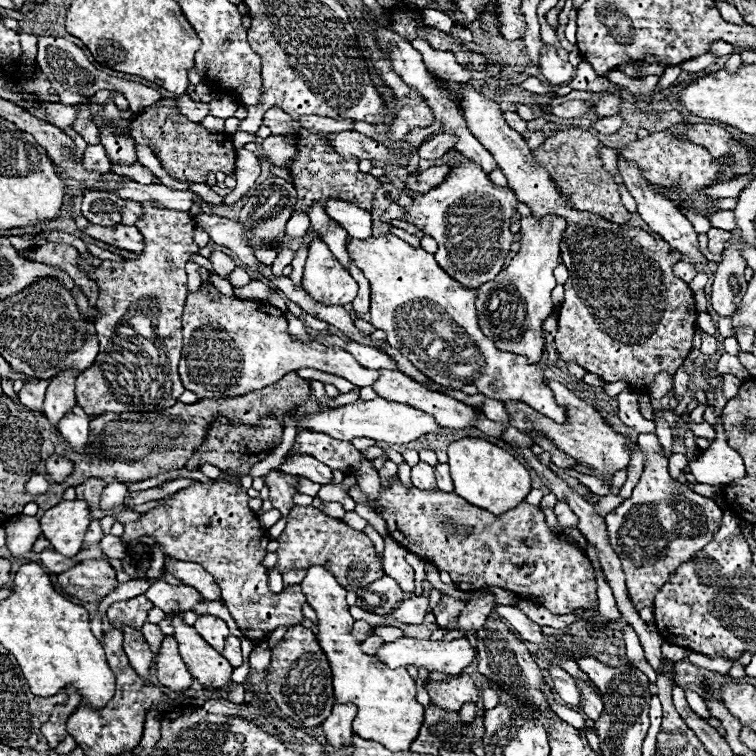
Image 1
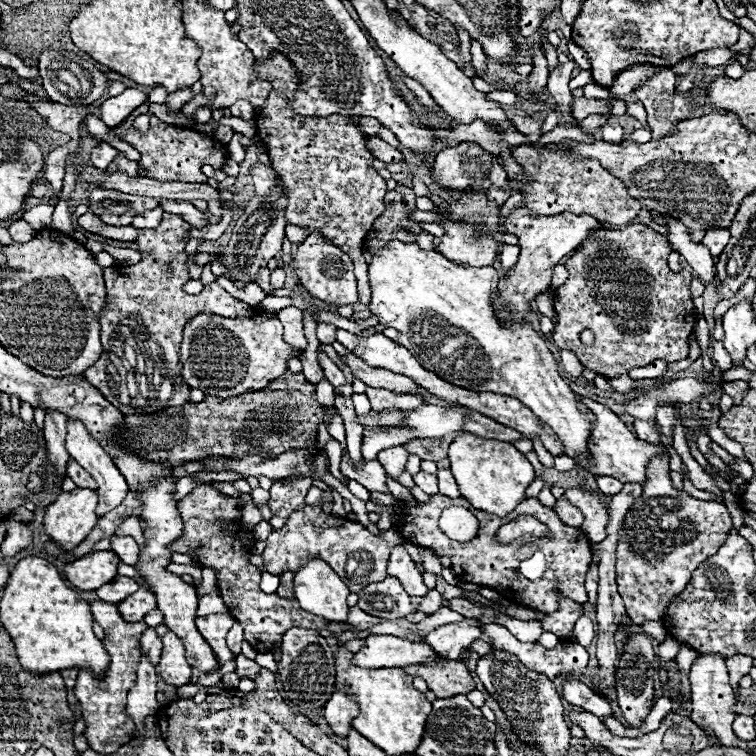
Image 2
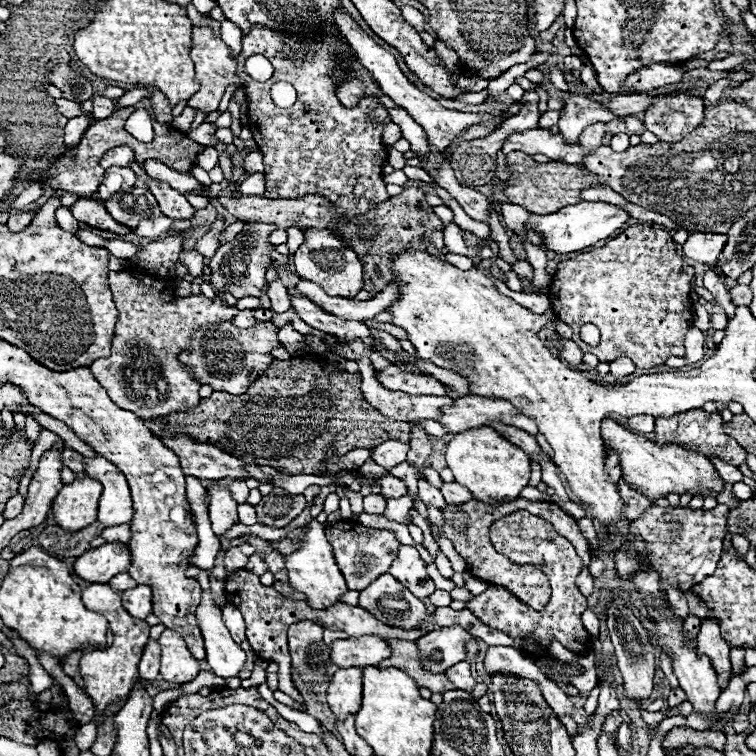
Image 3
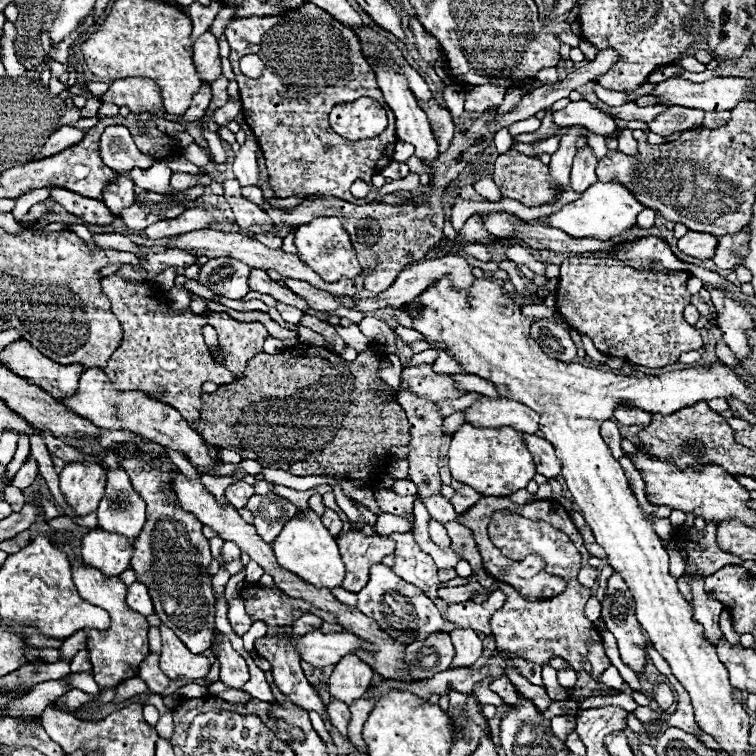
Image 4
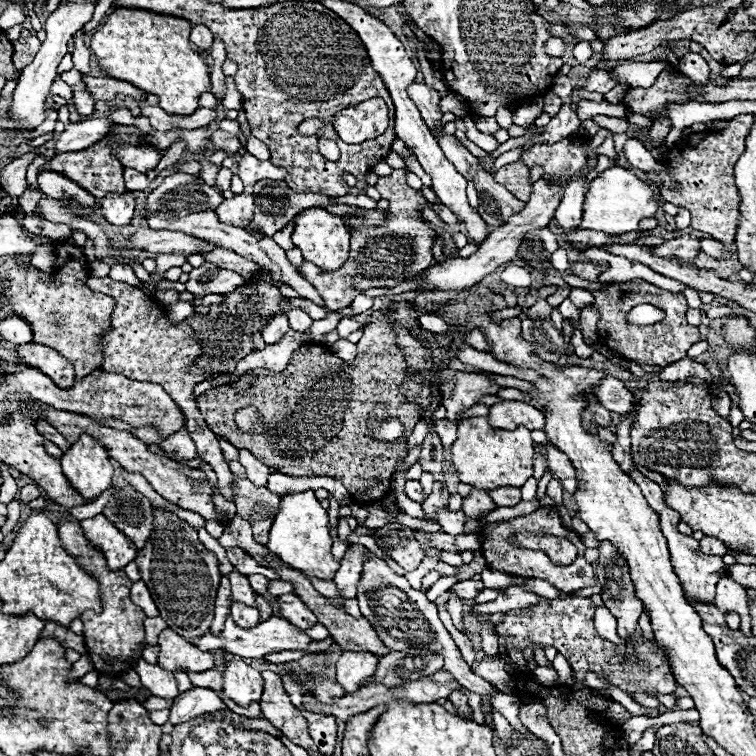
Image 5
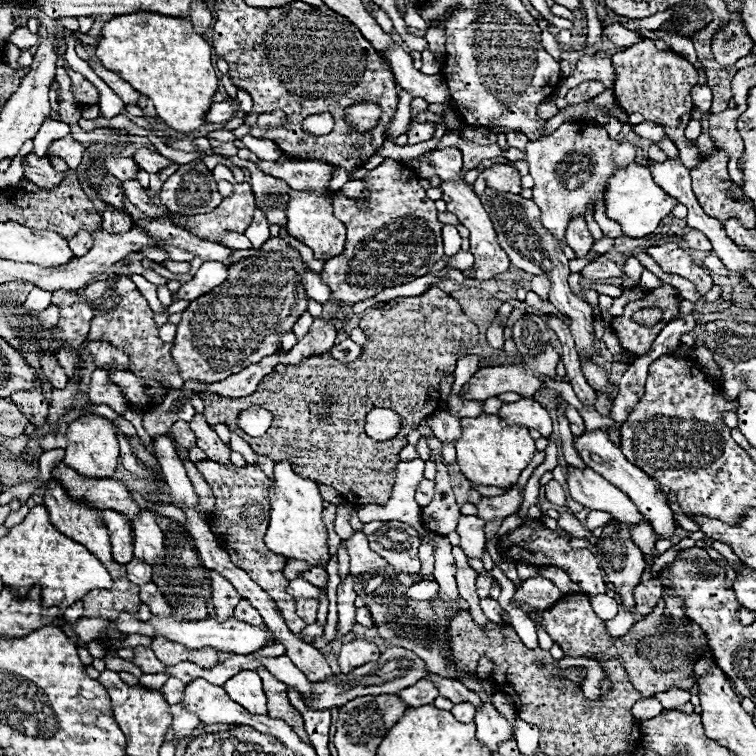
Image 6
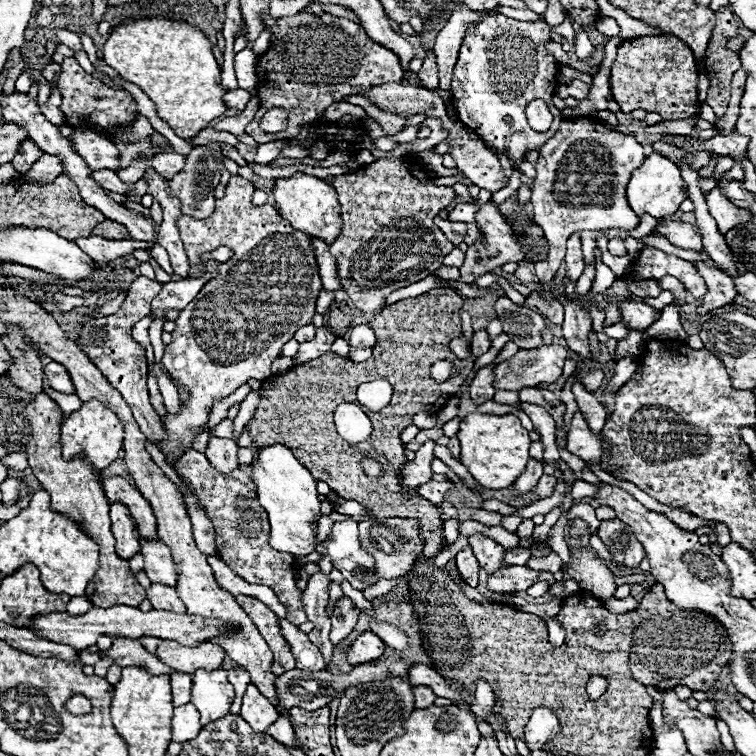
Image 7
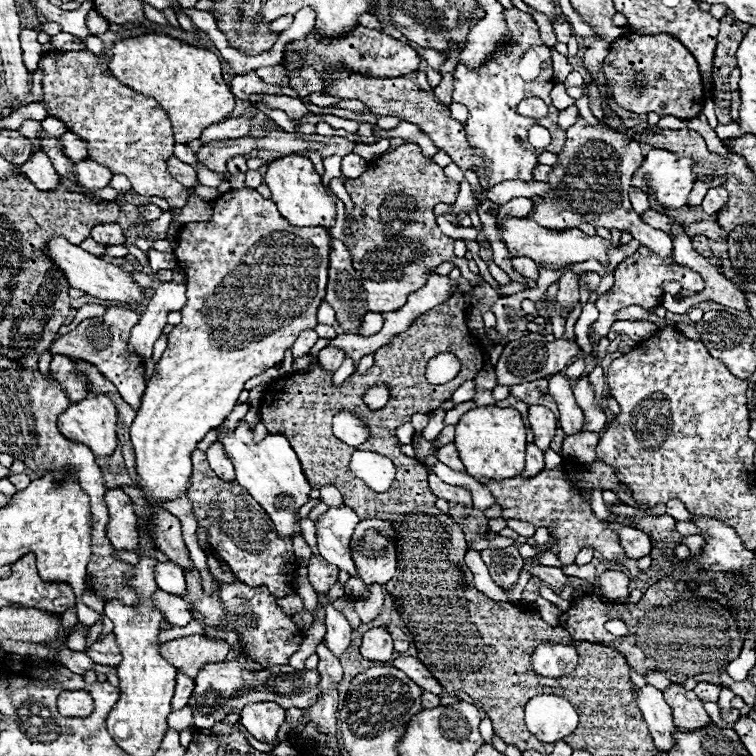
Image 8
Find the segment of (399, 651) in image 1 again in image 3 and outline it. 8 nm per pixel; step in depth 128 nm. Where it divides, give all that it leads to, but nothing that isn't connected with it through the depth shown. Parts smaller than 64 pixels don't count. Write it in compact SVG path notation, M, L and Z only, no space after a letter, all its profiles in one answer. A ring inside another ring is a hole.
M358 636L346 640L334 640L330 646L330 660L340 668L350 666L378 666L382 660L390 658L390 648L380 636Z

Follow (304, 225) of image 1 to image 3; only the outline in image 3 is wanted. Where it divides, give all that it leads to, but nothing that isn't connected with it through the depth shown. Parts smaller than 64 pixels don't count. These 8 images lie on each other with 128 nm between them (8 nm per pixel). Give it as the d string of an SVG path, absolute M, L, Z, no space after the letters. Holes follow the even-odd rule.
M288 228L286 232L288 232L288 242L286 242L286 246L288 246L290 254L294 254L294 252L298 250L298 246L304 242L304 234L302 234L302 230L298 230L298 228Z

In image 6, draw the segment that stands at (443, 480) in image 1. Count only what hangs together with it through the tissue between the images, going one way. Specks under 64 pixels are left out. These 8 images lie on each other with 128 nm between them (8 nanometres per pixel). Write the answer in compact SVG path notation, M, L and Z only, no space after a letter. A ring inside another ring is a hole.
M514 484L514 488L506 490L506 494L502 494L502 496L482 498L480 502L476 502L478 518L482 518L484 522L502 520L502 518L514 514L520 508L522 500L524 500L524 490L520 490L520 486Z

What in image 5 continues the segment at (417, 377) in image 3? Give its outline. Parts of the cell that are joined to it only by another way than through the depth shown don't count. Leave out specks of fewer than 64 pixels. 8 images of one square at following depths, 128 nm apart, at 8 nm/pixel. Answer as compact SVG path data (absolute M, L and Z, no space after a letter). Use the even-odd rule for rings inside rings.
M458 372L450 384L442 384L440 400L446 406L446 420L452 424L460 422L464 410L474 406L482 396L496 394L504 386L498 386L490 374L476 374L476 372ZM454 382L454 390L452 390Z

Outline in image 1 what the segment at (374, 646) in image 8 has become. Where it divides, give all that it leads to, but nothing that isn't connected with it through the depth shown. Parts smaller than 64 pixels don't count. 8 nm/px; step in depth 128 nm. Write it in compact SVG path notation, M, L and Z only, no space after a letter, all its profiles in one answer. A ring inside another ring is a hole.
M334 704L332 714L322 722L322 730L328 738L328 742L334 748L350 746L352 742L352 722L356 718L356 706L354 704Z

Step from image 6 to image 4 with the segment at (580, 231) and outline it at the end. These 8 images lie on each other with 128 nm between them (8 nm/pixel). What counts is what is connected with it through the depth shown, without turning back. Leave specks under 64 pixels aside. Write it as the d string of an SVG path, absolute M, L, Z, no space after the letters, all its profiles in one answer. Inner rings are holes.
M584 148L576 152L574 164L572 164L572 174L570 174L570 188L578 194L582 194L588 186L592 186L598 178L596 178L596 156L592 152L592 148Z

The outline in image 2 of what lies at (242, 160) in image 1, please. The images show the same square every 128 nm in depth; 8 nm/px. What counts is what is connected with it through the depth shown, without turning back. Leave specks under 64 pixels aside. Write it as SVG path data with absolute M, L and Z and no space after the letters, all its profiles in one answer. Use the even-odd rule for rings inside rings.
M224 208L224 216L222 216L220 222L216 222L216 224L206 224L206 226L202 228L190 228L190 230L186 232L186 240L190 240L190 238L198 238L198 240L218 240L220 234L228 228L230 220L232 220L232 212L230 212L228 208Z

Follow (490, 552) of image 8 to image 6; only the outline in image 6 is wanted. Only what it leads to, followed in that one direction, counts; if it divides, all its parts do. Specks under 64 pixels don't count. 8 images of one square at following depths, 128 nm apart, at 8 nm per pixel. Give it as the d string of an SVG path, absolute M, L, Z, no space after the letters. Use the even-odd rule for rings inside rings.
M460 516L456 532L460 534L460 548L468 558L482 558L486 552L484 520L478 516Z

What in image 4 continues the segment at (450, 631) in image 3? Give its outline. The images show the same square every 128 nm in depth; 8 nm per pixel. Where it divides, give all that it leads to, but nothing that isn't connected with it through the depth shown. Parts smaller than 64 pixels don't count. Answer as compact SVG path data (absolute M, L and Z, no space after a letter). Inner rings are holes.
M440 632L422 642L412 642L404 648L404 662L408 664L406 674L416 678L430 678L436 672L448 670L454 658L454 646L448 632Z

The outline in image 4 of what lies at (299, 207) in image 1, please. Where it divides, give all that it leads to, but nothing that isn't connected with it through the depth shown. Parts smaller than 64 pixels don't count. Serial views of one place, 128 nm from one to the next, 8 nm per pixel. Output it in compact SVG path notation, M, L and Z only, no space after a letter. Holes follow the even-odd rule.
M310 2L300 10L288 10L278 16L232 18L224 34L232 50L232 70L240 84L244 120L264 150L268 180L276 194L280 198L326 194L353 204L371 203L378 190L370 184L370 178L392 162L396 128L394 114L376 84L376 74L362 56L358 36ZM246 54L258 54L264 62L260 78L248 78L240 72L238 60ZM282 92L290 92L290 102L282 100ZM362 96L382 102L388 114L388 128L380 138L348 142L330 130L328 114L336 104L354 102ZM324 142L332 146L330 152L324 150ZM354 180L364 180L370 186L370 194L363 199L352 196L350 186Z

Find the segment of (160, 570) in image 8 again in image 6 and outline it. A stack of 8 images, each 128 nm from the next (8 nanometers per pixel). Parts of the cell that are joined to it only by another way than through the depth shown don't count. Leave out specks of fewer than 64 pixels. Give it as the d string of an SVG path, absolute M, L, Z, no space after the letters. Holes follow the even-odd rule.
M142 510L138 520L132 520L134 530L134 556L150 566L158 566L166 558L164 532L158 528L150 510Z

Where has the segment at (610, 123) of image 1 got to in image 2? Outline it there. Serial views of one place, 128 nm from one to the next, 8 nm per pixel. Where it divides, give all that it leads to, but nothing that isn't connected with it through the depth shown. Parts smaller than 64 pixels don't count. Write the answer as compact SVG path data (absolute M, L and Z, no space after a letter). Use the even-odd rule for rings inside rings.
M606 124L606 126L602 126L602 136L604 136L604 140L608 140L610 144L620 144L620 142L624 140L622 126L618 126L618 124Z

